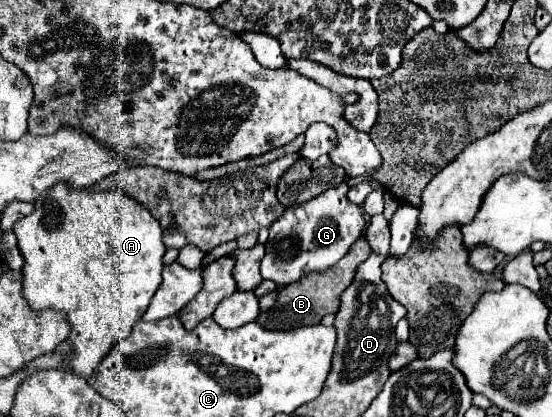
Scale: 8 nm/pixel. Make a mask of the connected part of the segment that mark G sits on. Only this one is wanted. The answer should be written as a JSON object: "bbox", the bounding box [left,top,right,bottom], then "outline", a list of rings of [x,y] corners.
{"bbox":[261,180,367,287],"outline":[[[345,180],[307,203],[285,209],[285,213],[269,227],[265,257],[261,259],[263,279],[279,281],[283,287],[291,281],[299,281],[311,271],[323,271],[347,255],[349,247],[363,235],[367,227],[363,209],[347,199],[347,191],[349,185]]]}

